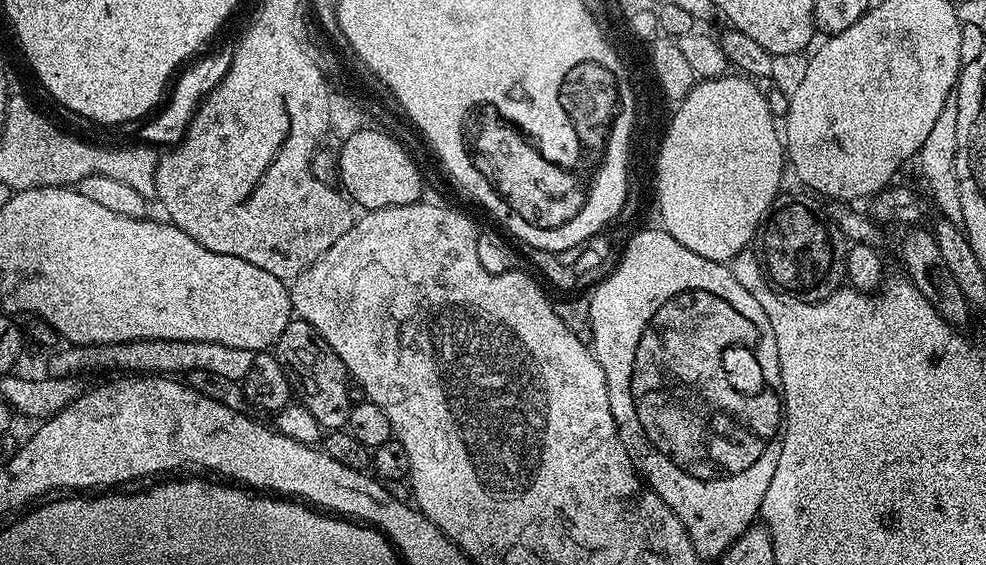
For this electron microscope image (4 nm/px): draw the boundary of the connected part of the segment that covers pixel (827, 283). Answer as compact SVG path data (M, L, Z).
M787 194L777 196L756 233L754 251L760 271L773 290L794 300L815 302L825 300L845 283L846 239L836 230L825 209L816 208L817 201L812 200Z

